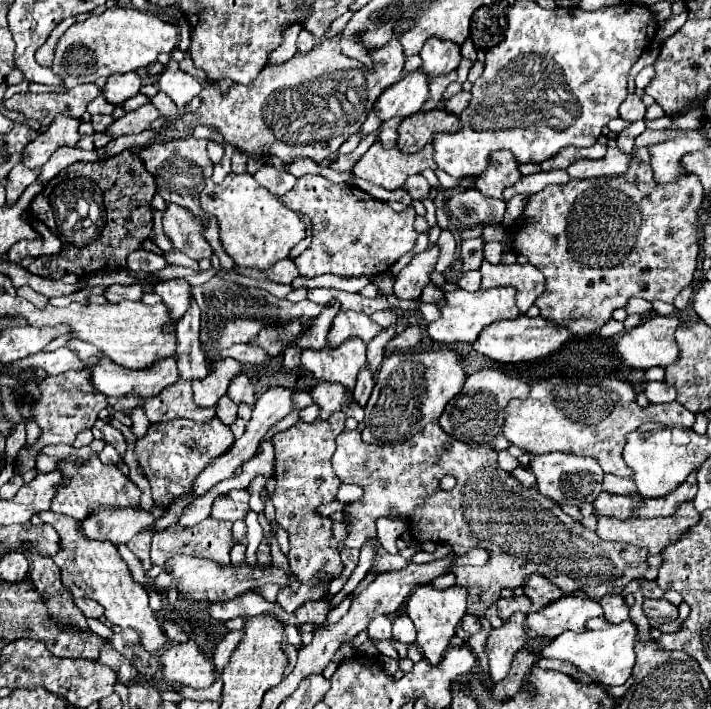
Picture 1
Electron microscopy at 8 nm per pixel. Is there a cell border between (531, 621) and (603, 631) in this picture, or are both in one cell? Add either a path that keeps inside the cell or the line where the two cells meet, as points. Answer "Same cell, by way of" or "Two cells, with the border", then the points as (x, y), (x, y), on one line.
Two cells, with the border (543, 645), (549, 644), (549, 641), (559, 636), (564, 630), (581, 632), (585, 630), (586, 622), (590, 618), (603, 617)

